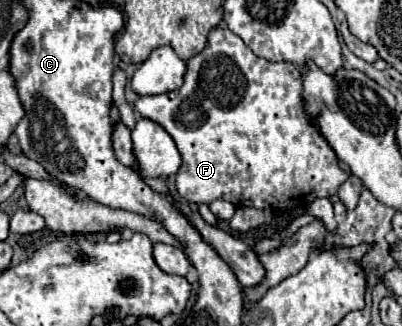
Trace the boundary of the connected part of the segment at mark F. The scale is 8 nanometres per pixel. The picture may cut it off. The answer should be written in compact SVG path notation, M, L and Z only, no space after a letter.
M214 27L208 33L206 47L188 59L184 85L170 93L140 97L134 103L134 111L160 123L174 139L182 155L176 189L186 201L210 203L224 199L236 207L248 207L250 201L256 209L290 209L302 201L308 205L318 197L334 195L350 177L350 173L340 169L334 151L328 145L318 145L320 133L304 115L300 93L302 81L296 65L260 59L230 29Z

